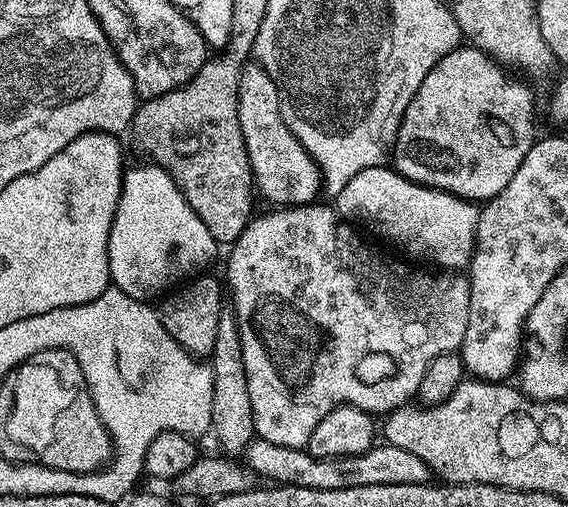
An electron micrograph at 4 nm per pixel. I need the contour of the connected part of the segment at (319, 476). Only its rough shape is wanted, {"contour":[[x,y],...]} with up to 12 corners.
{"contour":[[255,437],[244,458],[271,483],[317,490],[427,481],[389,444],[315,456]]}

